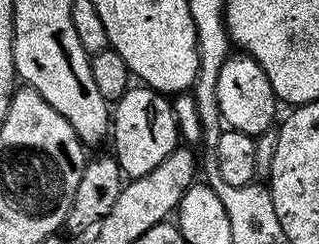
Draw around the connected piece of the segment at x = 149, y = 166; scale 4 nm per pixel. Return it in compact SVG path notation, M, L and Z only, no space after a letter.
M131 85L112 107L112 154L118 160L123 176L130 179L152 173L168 153L179 146L178 119L174 115L171 100L160 91L153 91L145 85Z

